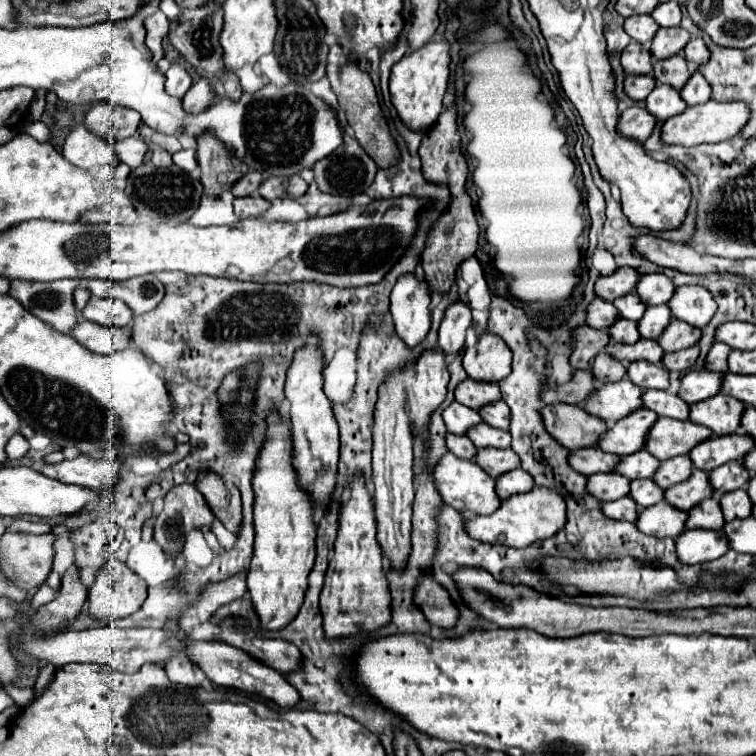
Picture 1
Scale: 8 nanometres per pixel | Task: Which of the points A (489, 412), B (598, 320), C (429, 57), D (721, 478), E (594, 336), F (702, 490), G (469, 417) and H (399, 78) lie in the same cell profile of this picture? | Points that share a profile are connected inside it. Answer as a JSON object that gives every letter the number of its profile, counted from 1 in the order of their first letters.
{"A":1,"B":2,"C":3,"D":4,"E":5,"F":6,"G":7,"H":3}

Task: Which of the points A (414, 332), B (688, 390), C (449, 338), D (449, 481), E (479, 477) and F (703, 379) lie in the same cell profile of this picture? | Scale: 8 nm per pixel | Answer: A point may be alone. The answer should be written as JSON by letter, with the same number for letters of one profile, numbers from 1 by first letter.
{"A":1,"B":2,"C":3,"D":4,"E":4,"F":2}

